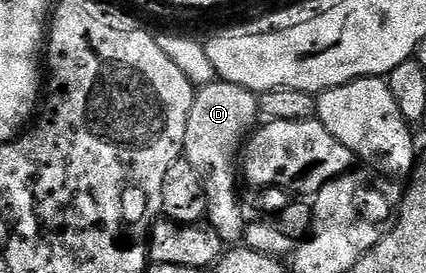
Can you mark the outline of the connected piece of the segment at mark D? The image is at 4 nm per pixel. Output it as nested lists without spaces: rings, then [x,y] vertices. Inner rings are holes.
[[[215,80],[206,86],[199,87],[194,95],[192,111],[188,114],[188,125],[185,128],[183,157],[189,160],[192,168],[199,174],[204,187],[205,199],[208,200],[206,209],[207,225],[220,236],[223,245],[231,246],[241,243],[245,239],[247,218],[244,218],[242,202],[238,194],[238,178],[240,182],[240,168],[238,161],[245,140],[255,129],[260,115],[258,112],[258,97],[248,89],[231,82]]]

